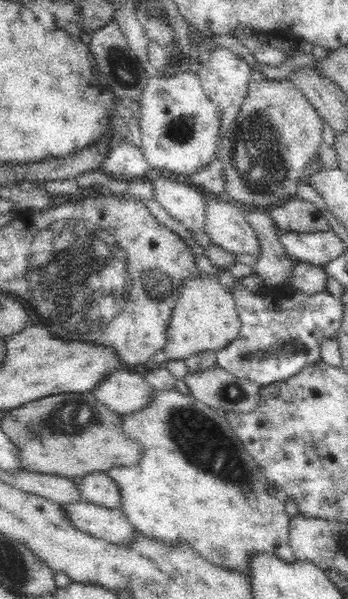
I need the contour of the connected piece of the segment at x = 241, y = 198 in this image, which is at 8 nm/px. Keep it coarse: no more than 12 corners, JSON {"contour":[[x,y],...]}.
{"contour":[[290,79],[252,81],[220,139],[218,199],[293,199],[323,117]]}

